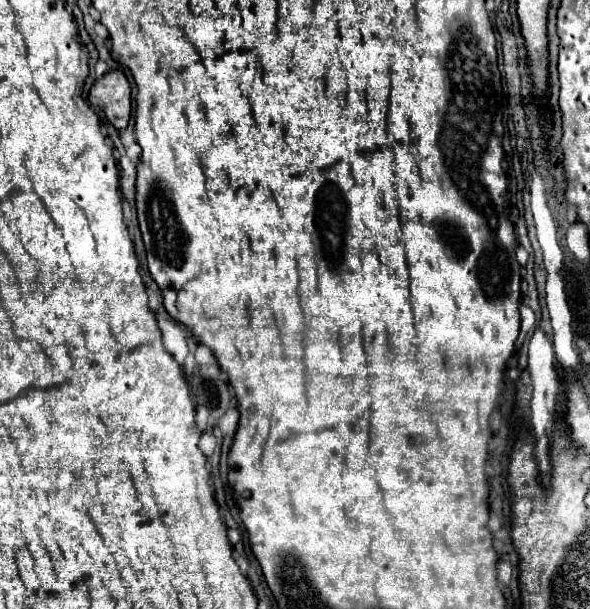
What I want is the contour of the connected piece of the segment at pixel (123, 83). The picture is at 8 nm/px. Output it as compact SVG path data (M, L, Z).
M111 70L89 90L91 106L105 112L107 120L123 132L131 118L131 86L121 70Z

